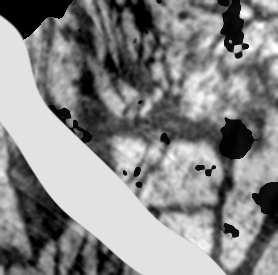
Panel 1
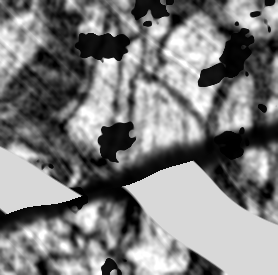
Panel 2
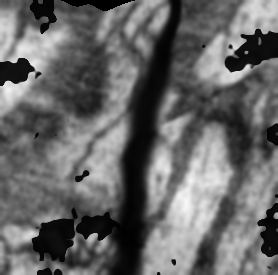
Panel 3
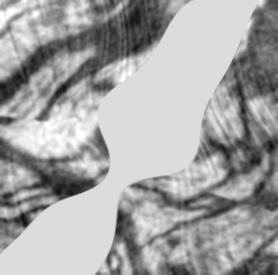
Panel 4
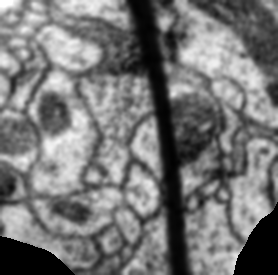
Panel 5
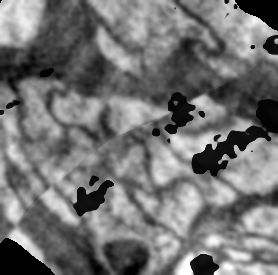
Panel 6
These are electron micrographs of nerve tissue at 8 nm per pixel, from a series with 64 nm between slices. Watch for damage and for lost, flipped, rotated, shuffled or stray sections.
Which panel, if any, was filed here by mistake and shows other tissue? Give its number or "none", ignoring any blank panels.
5

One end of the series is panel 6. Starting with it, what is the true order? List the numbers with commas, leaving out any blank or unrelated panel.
6, 4, 3, 2, 1

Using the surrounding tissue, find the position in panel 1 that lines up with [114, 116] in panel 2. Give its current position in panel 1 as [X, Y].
[135, 156]

